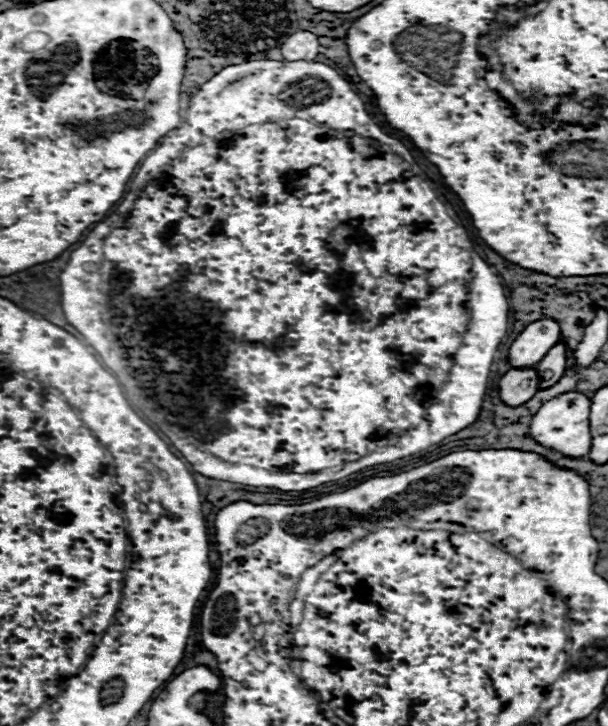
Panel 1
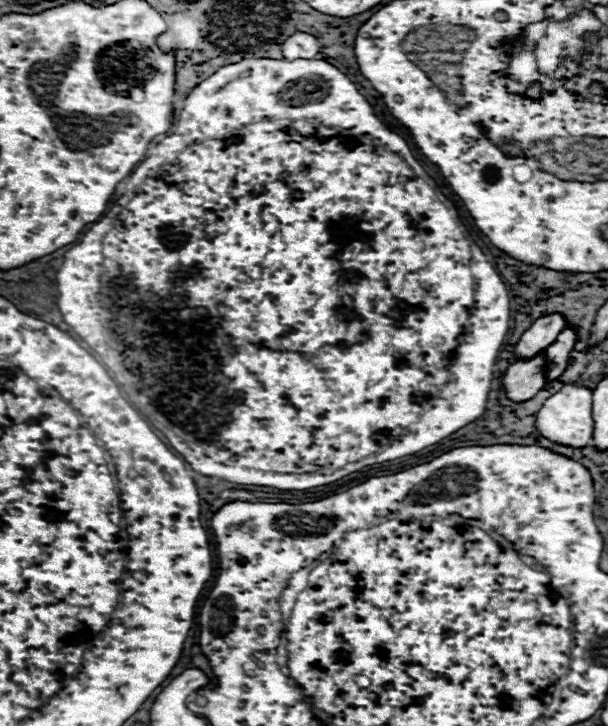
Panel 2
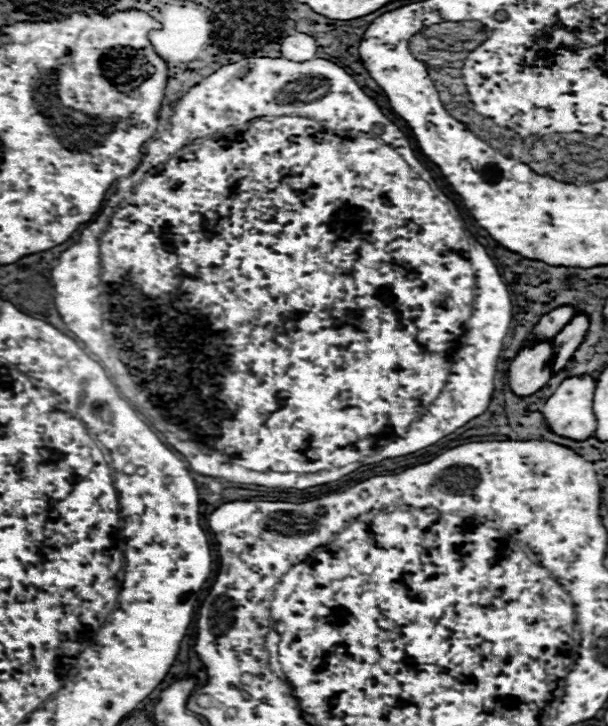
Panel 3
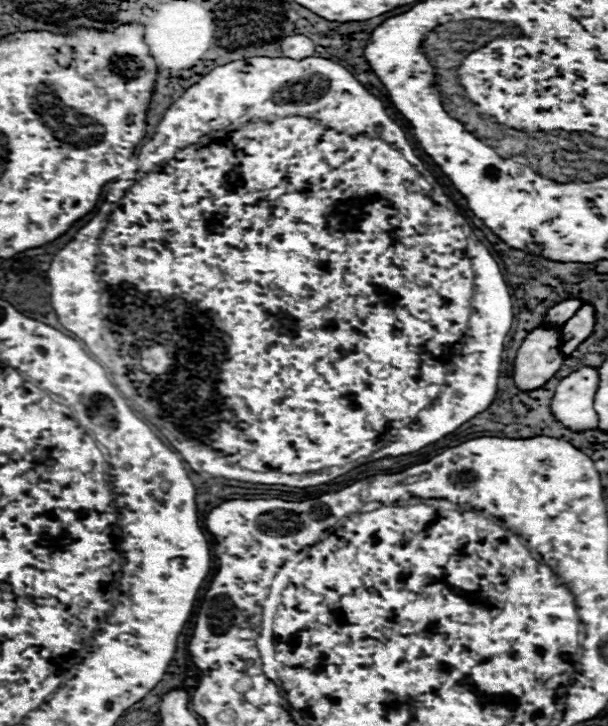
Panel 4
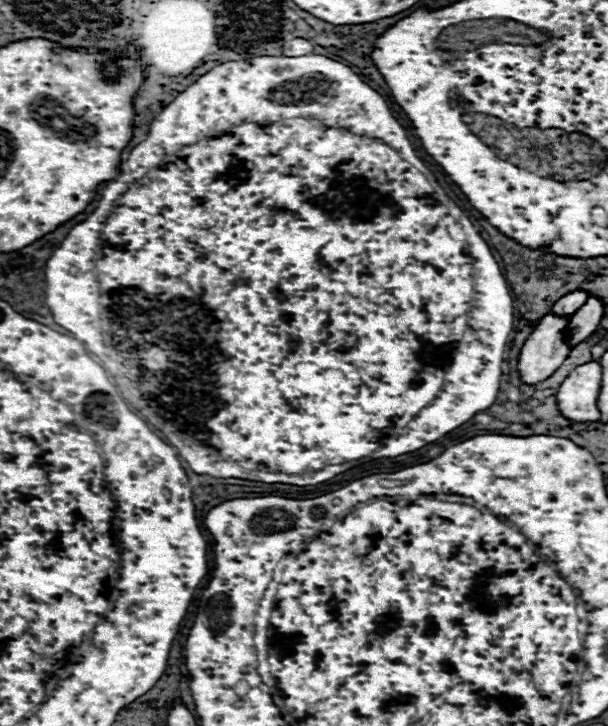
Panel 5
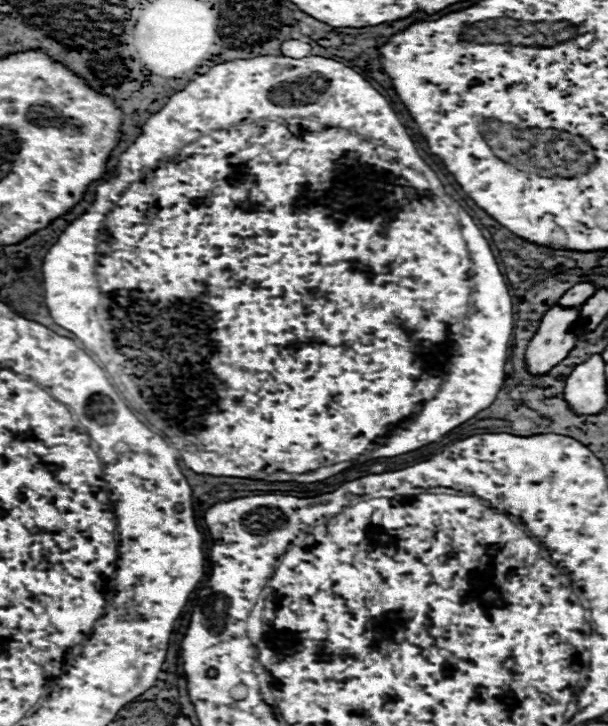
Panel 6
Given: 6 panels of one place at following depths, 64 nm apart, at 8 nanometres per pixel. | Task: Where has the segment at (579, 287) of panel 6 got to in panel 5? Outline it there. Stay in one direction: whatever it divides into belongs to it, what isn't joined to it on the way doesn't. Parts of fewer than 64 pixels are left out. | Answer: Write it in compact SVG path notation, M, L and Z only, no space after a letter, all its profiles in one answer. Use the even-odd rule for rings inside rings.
M574 290L574 292L566 294L564 298L560 298L560 302L556 302L556 306L552 306L552 312L556 312L556 314L574 314L586 300L588 300L586 290Z

